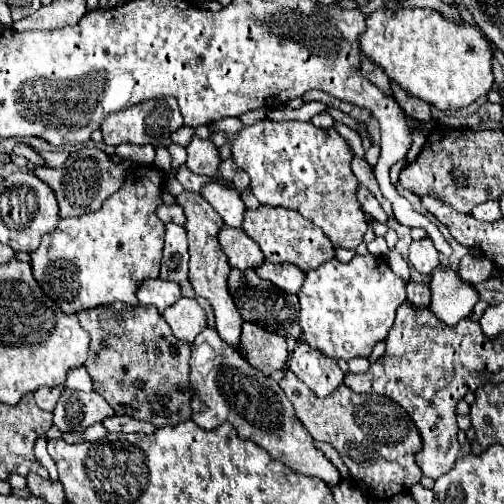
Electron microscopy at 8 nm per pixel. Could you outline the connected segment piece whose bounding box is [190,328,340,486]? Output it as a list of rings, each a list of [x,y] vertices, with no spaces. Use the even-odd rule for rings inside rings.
[[[206,328],[200,332],[192,344],[190,356],[190,408],[192,420],[204,428],[214,430],[224,422],[230,422],[240,438],[254,440],[264,448],[274,460],[284,462],[290,470],[322,478],[328,486],[340,482],[340,474],[334,464],[314,448],[312,436],[302,428],[300,420],[294,416],[292,402],[284,396],[280,386],[250,366],[232,346],[228,346],[216,330]]]

